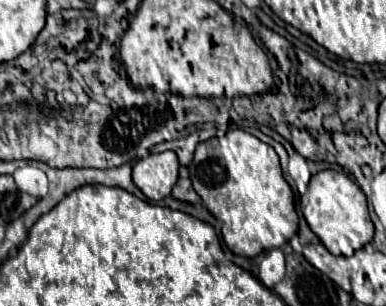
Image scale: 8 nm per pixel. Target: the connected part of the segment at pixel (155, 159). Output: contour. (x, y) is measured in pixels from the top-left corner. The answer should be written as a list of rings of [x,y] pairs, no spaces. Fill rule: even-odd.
[[[173,150],[149,154],[133,166],[135,186],[153,202],[159,202],[171,194],[171,188],[177,182],[177,174],[179,160]]]

